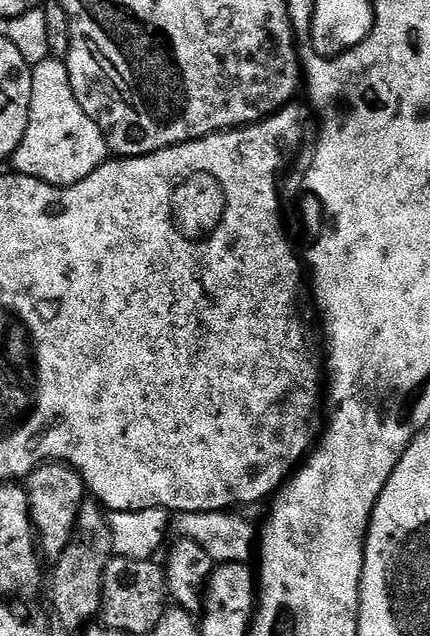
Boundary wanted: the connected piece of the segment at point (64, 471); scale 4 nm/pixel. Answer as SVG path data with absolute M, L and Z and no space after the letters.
M43 463L30 474L30 497L28 497L29 514L40 540L40 549L45 560L57 563L64 551L74 539L74 531L78 527L78 512L88 497L86 483L78 470L65 463Z

